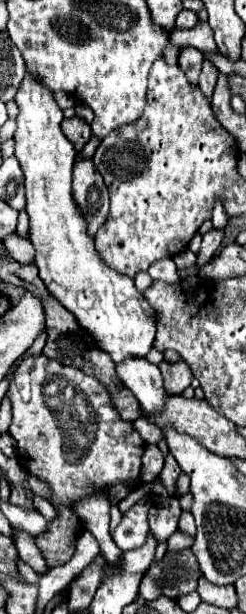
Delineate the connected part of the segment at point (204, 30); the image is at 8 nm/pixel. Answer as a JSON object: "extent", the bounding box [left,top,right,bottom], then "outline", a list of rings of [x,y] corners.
{"extent":[171,23,219,55],"outline":[[[197,23],[193,29],[185,29],[185,31],[179,31],[175,29],[175,39],[171,39],[171,43],[175,47],[197,47],[201,53],[205,55],[215,55],[219,53],[217,45],[215,45],[215,39],[213,39],[213,31],[207,23]]]}

